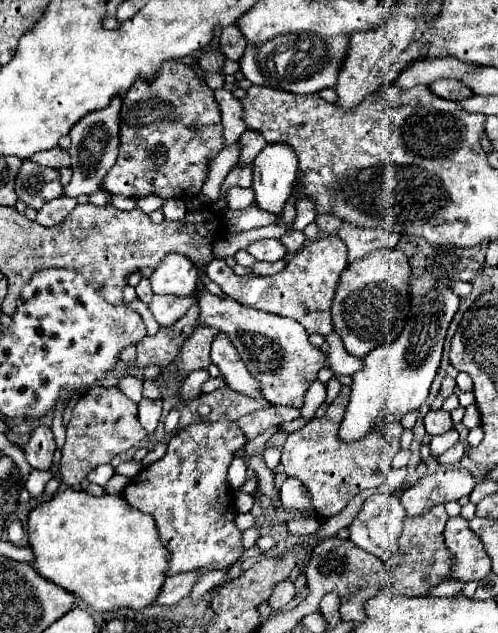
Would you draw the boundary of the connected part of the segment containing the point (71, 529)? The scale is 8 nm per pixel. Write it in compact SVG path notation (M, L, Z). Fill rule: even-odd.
M67 488L61 494L55 494L53 500L39 504L29 512L27 518L27 538L29 546L35 552L35 570L43 578L65 588L73 596L79 596L87 606L97 612L109 612L117 608L143 610L155 604L169 568L169 552L159 542L155 520L151 516L131 508L123 496L93 496L85 490Z

